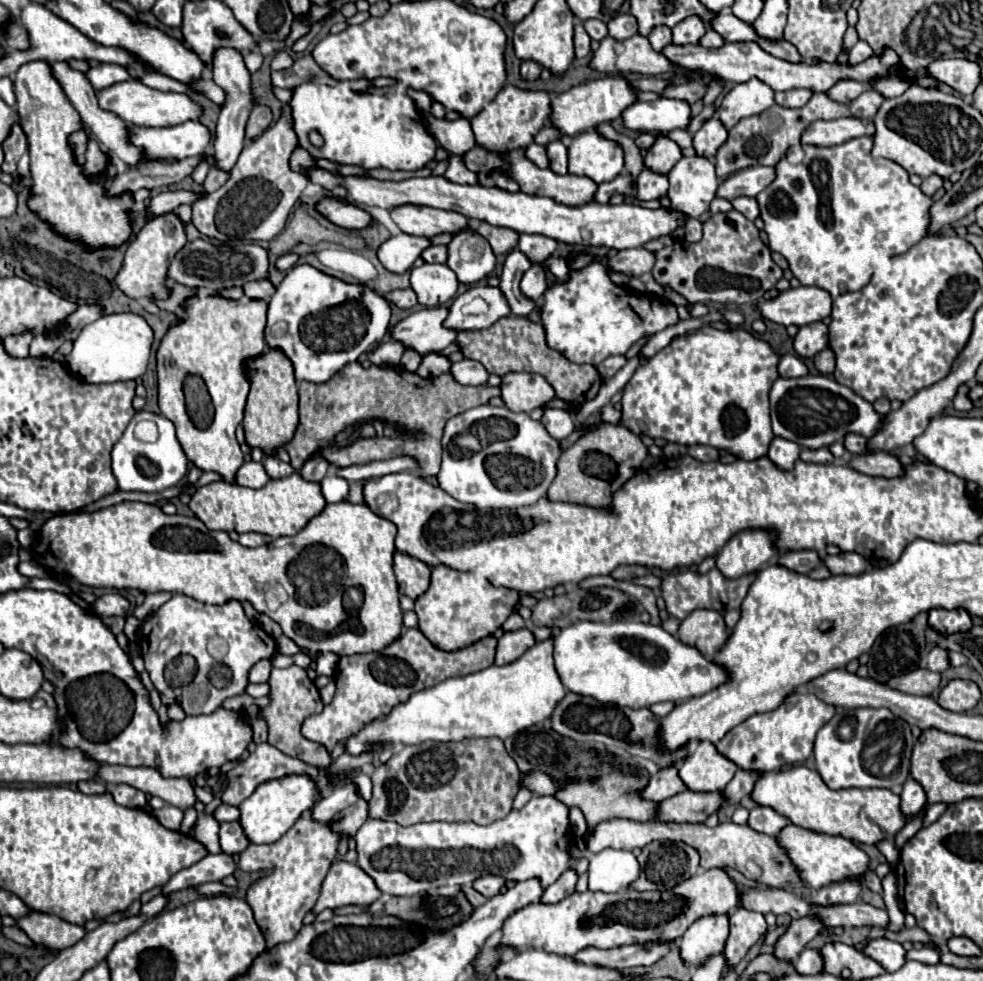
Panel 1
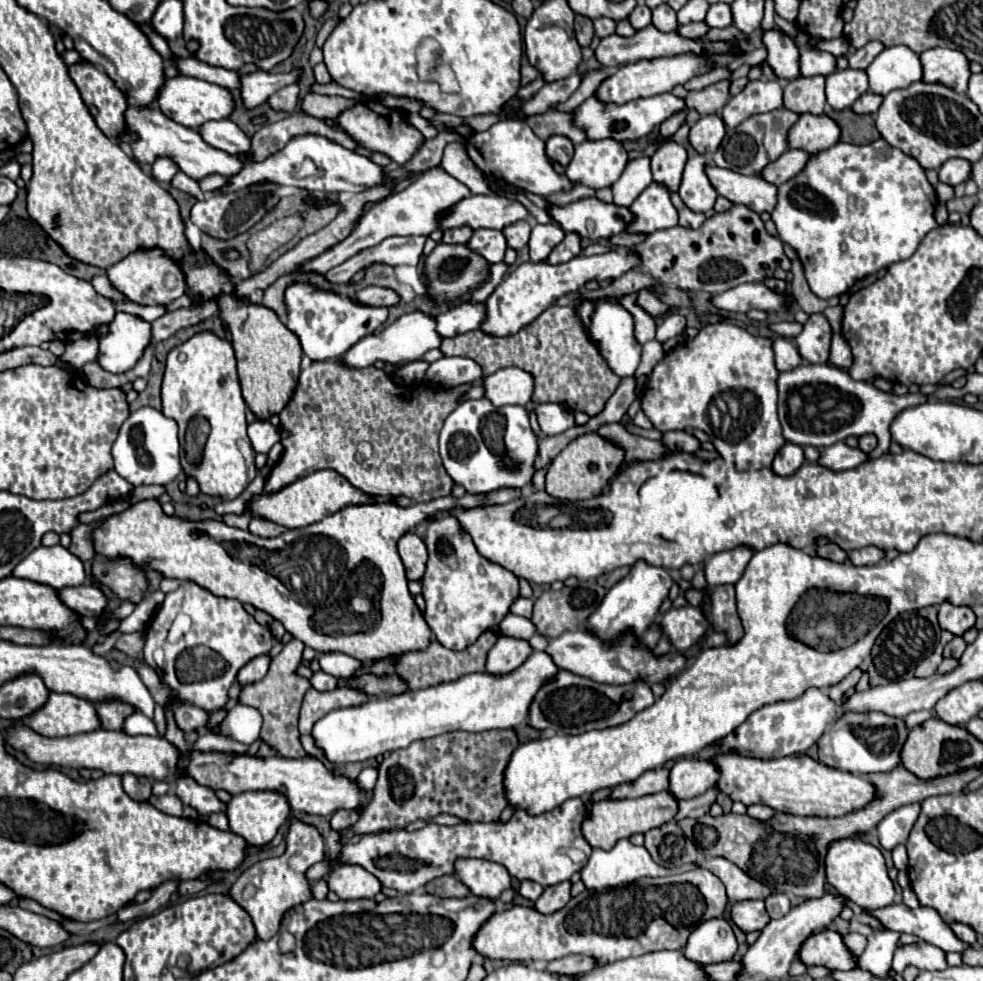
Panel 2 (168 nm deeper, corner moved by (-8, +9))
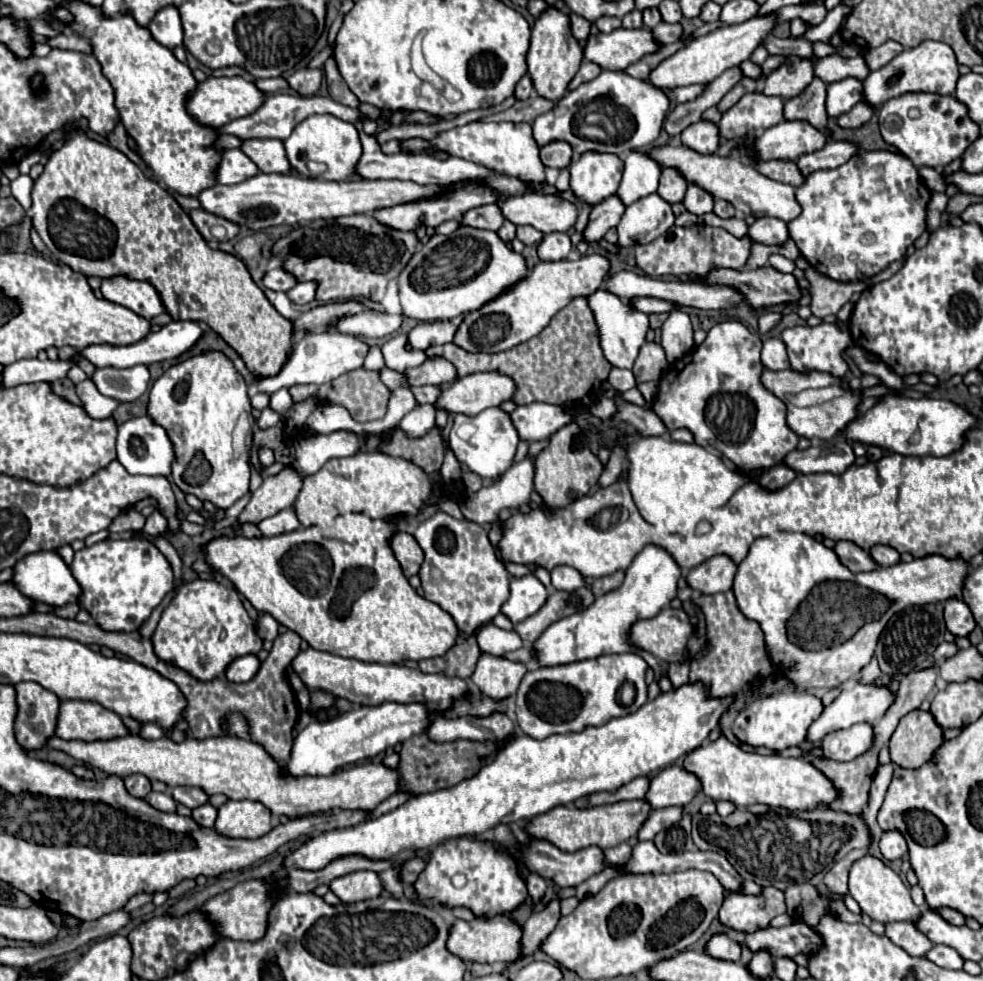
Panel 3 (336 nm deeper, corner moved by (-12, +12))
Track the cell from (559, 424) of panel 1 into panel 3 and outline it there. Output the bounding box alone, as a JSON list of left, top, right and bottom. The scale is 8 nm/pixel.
[512,402,572,442]

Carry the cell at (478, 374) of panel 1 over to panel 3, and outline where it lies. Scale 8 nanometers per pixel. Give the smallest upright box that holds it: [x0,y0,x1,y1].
[404,358,458,386]

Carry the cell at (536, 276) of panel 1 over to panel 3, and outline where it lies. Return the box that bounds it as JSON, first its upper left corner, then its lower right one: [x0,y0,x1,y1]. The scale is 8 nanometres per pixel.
[582,196,624,242]

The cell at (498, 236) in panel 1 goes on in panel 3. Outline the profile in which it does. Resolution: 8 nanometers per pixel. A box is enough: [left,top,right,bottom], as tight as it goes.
[516,226,544,246]

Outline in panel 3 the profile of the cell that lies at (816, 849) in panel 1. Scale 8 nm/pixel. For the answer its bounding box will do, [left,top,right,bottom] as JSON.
[848,854,920,924]

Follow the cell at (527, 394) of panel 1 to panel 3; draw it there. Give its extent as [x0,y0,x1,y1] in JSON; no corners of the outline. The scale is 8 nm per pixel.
[438,372,516,416]

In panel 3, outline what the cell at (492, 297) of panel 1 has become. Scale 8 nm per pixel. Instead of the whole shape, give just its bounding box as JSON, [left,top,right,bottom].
[408,320,458,350]

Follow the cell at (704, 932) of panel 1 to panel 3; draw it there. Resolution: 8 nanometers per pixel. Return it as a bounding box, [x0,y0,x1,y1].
[704,934,740,962]

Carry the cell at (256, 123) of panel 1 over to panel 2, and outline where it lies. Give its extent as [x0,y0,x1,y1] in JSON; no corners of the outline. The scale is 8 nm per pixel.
[268,83,300,111]

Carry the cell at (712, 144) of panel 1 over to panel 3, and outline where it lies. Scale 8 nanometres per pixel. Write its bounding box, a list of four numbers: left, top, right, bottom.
[682,120,720,154]

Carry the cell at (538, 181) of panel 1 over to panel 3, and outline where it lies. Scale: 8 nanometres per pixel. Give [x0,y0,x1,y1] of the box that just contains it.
[402,122,546,184]

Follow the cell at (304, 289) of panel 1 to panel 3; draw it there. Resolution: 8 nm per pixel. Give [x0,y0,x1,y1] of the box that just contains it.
[330,310,402,338]

